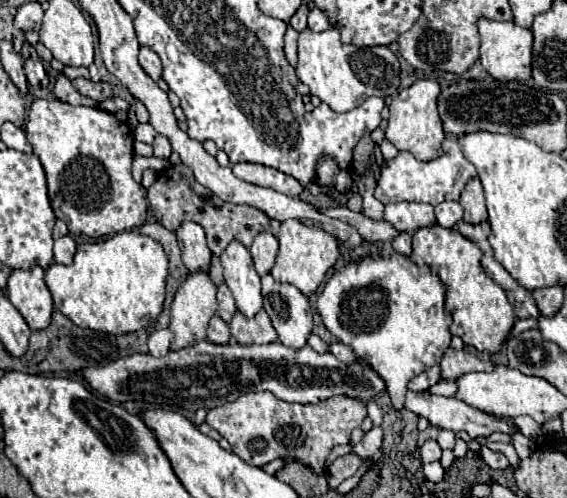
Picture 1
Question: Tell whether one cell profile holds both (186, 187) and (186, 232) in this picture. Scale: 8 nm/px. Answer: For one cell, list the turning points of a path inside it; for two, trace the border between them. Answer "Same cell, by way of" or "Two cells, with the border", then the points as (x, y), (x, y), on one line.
Two cells, with the border (174, 231), (185, 221), (198, 223), (204, 229), (206, 242), (212, 254)

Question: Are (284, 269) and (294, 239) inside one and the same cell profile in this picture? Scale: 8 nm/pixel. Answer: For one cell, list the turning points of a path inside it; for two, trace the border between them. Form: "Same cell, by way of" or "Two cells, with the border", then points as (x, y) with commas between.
Same cell, by way of (291, 254)

